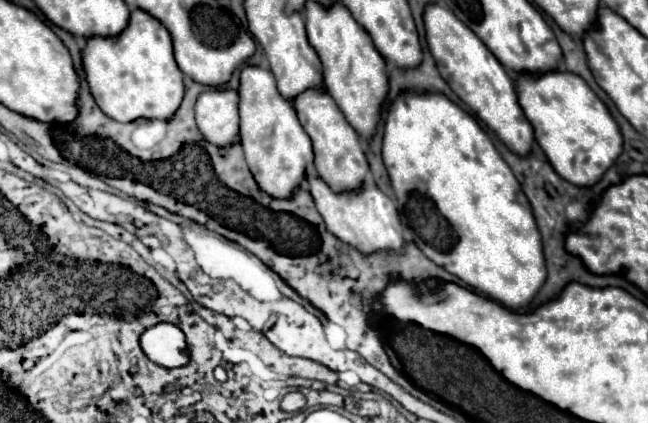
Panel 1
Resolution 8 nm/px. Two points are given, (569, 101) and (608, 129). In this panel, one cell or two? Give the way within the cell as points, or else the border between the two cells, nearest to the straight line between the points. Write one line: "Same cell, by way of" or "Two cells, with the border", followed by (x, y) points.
Same cell, by way of (589, 116)

